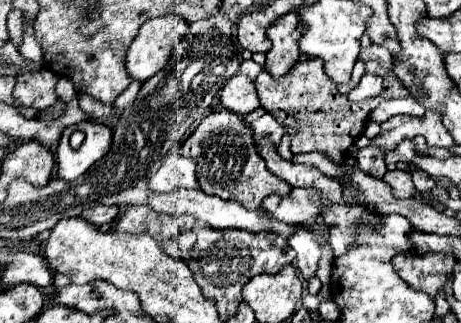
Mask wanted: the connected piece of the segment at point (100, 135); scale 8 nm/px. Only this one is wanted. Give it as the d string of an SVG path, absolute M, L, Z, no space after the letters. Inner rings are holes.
M82 121L78 125L66 127L60 139L60 145L56 149L56 161L58 161L58 173L56 177L64 181L74 181L80 175L84 175L100 157L104 157L110 151L112 143L112 131L106 125L94 123L94 121ZM74 131L82 131L86 135L80 149L72 149L68 139Z

